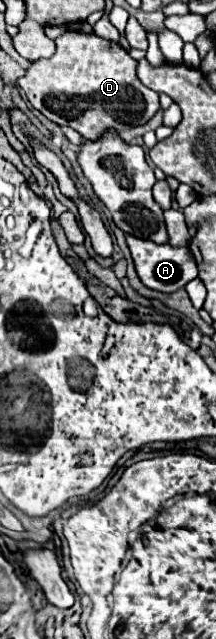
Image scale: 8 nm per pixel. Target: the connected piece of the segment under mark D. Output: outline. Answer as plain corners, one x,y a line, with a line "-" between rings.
66,31
56,39
56,53
50,59
40,59
32,63
24,77
18,79
20,89
26,93
32,107
36,107
44,117
58,125
66,125
76,129
84,139
98,139
104,129
124,131
136,125
144,125
152,119
152,115
160,109
158,93
140,83
136,75
138,61
128,55
118,43
106,41
94,33
84,35
78,31

